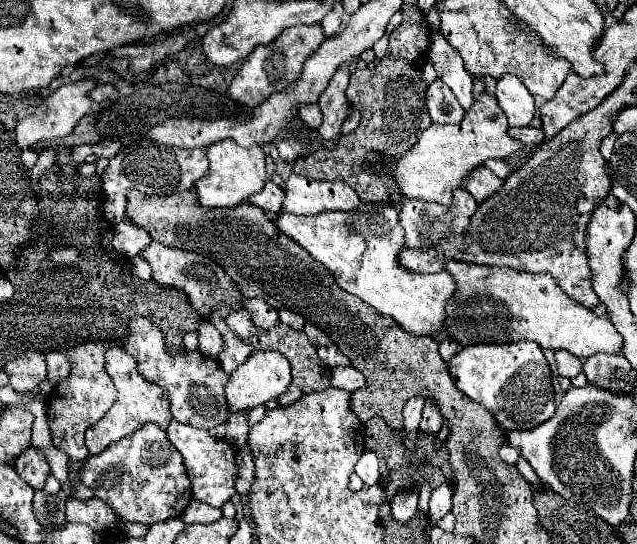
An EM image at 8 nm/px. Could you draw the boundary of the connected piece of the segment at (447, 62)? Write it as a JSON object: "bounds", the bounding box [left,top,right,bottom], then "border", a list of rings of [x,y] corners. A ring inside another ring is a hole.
{"bounds":[429,34,473,110],"border":[[[431,34],[431,46],[429,46],[429,58],[435,64],[435,70],[439,72],[439,78],[451,88],[451,92],[457,96],[463,110],[469,110],[473,104],[473,78],[463,68],[461,56],[457,50],[439,34]]]}

